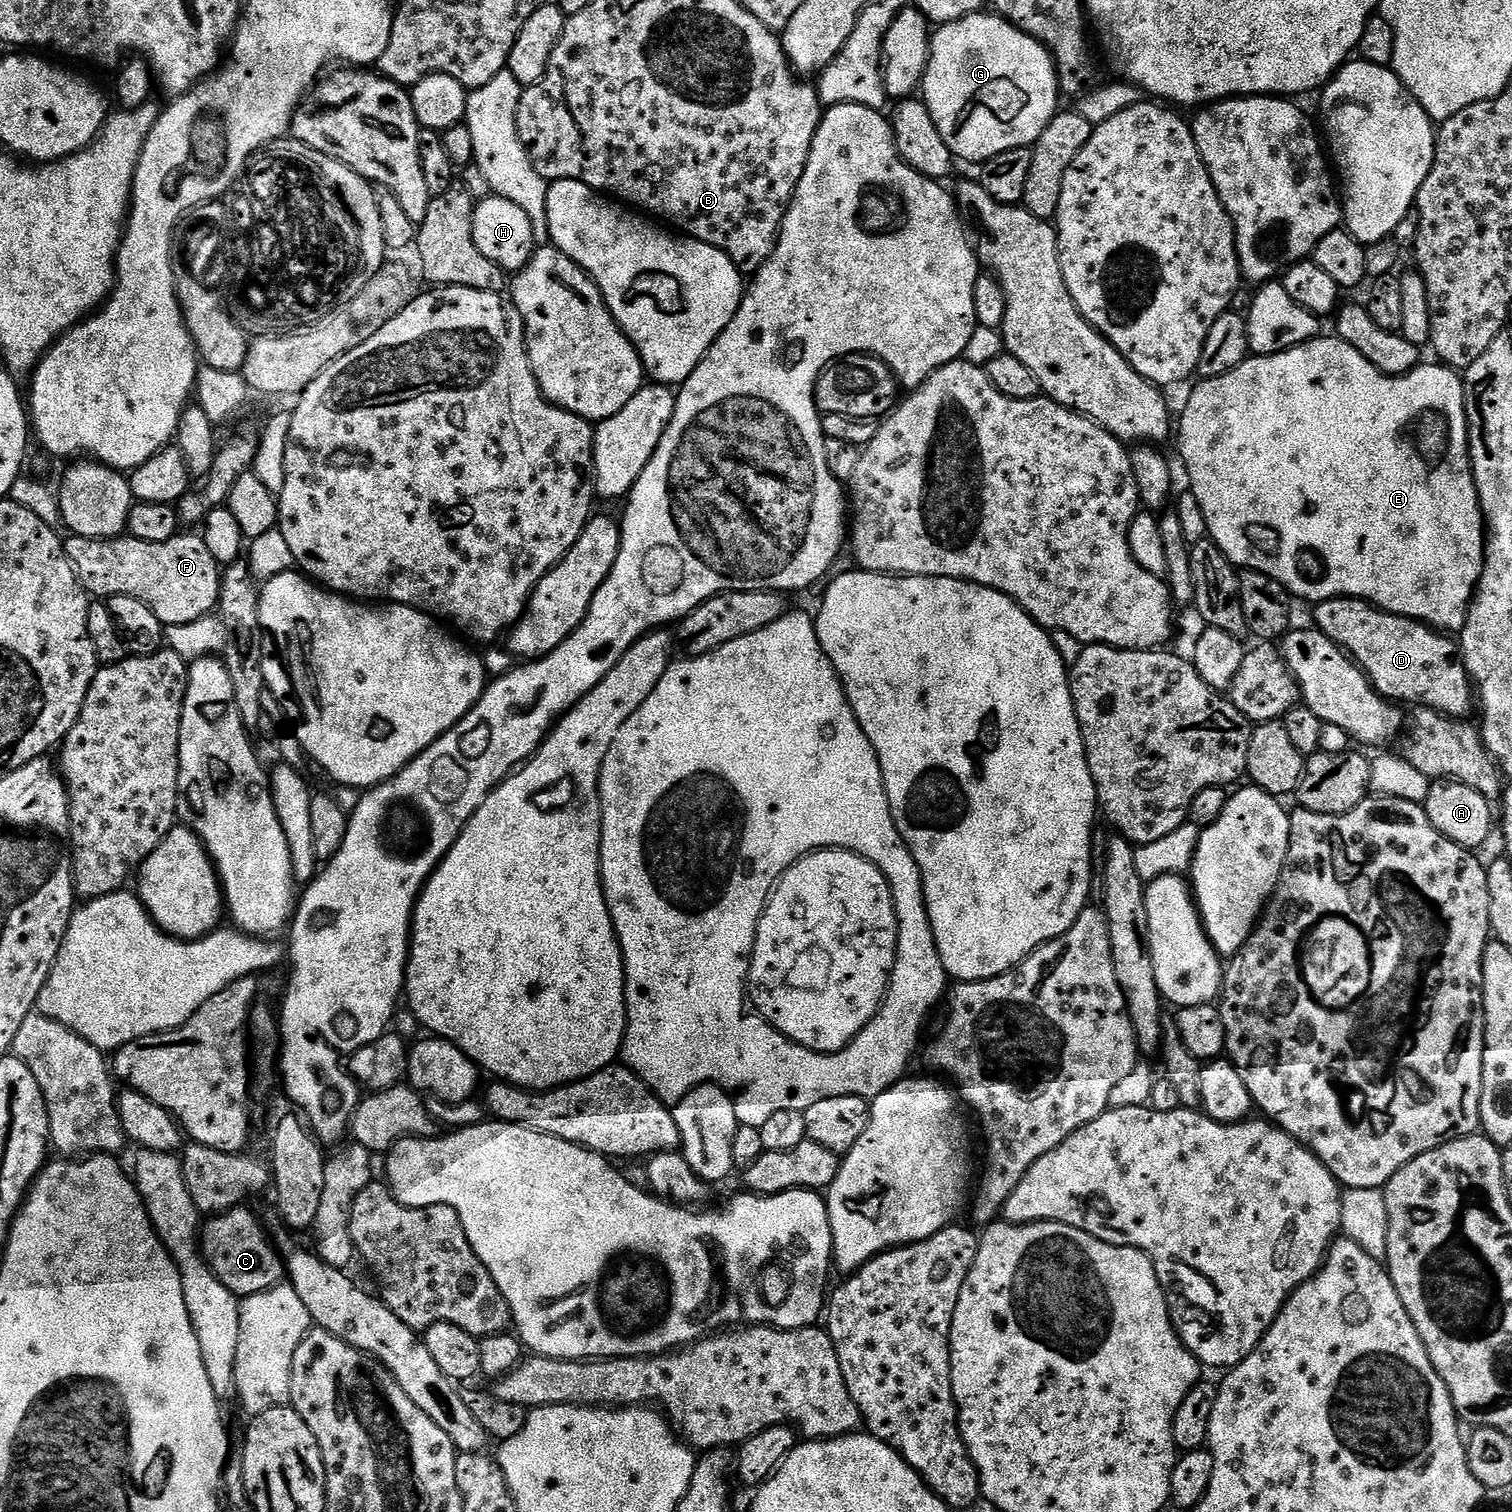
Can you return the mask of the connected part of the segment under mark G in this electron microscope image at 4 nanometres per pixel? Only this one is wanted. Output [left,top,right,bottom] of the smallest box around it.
[922,14,1062,162]

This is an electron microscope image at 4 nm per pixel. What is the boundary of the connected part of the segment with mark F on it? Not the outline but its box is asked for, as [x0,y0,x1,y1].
[64,534,222,626]

